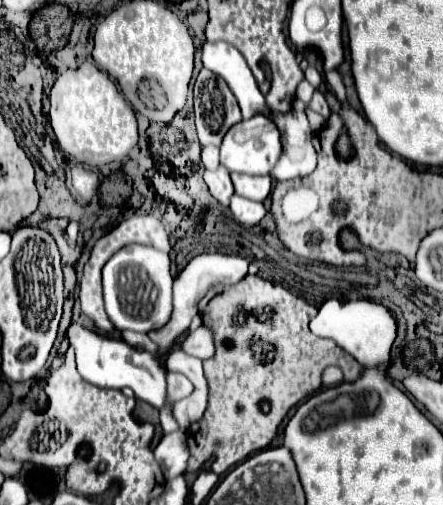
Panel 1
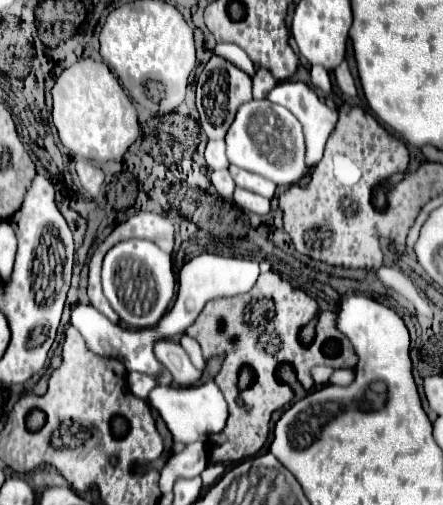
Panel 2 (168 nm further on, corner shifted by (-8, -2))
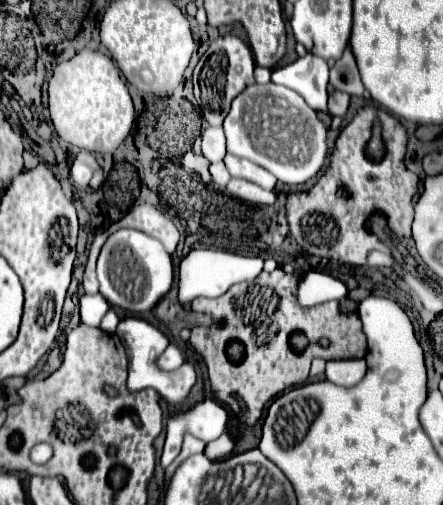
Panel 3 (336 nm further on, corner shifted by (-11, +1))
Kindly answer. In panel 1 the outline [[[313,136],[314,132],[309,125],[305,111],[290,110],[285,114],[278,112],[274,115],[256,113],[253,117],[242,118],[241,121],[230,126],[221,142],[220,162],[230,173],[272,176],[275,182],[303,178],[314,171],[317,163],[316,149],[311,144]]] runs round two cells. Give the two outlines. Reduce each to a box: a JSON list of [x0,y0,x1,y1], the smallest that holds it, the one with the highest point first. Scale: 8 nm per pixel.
[[271,110,317,181],[220,113,284,176]]

